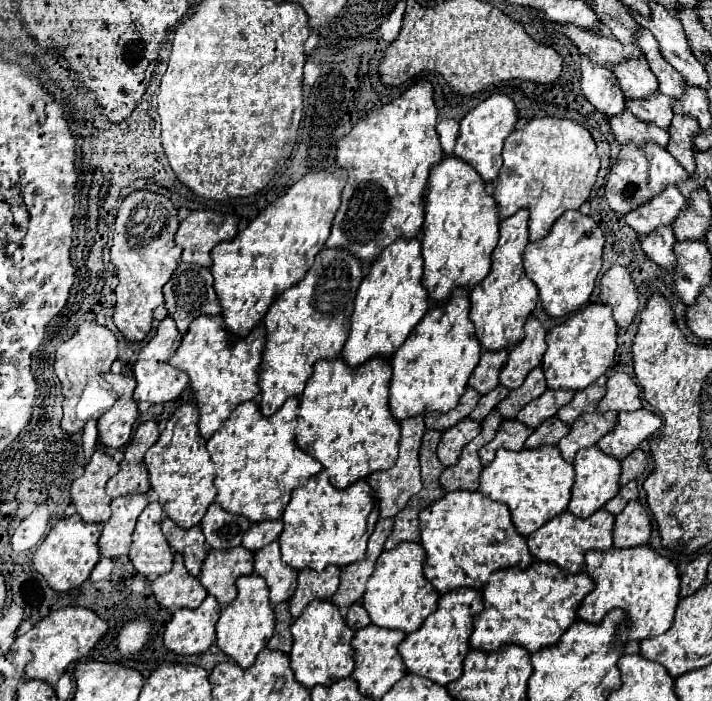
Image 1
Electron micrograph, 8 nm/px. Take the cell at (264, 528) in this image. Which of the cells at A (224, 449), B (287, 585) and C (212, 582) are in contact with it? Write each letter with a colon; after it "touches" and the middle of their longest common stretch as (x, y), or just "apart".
A: touches (265, 520)
B: touches (265, 546)
C: touches (247, 549)

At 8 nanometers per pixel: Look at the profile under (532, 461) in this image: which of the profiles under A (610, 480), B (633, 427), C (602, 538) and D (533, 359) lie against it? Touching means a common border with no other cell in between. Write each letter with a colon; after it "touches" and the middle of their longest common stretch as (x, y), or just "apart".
A: touches (572, 486)
B: apart
C: touches (546, 522)
D: apart

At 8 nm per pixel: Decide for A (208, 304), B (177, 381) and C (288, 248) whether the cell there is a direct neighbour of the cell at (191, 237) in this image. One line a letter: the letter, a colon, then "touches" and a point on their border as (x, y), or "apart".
A: touches (195, 263)
B: apart
C: touches (218, 244)

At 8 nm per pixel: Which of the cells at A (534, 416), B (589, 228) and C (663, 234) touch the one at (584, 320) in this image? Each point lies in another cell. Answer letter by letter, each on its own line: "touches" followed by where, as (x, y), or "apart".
A: touches (560, 389)
B: touches (576, 311)
C: apart

